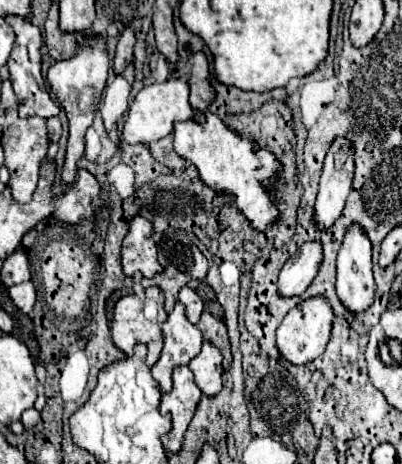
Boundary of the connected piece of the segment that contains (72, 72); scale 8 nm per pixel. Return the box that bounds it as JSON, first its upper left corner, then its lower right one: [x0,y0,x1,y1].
[46,36,110,186]

